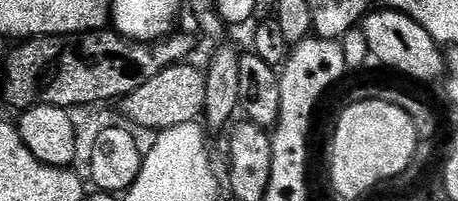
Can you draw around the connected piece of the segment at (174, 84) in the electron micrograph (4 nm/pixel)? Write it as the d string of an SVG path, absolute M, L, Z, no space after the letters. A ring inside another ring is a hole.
M180 63L171 65L165 71L158 73L149 81L143 83L137 91L133 91L128 97L122 98L123 113L135 125L140 125L143 129L155 129L154 131L162 131L164 129L172 129L173 127L181 127L198 122L204 116L205 105L205 87L206 72L202 68L200 70L192 63Z

